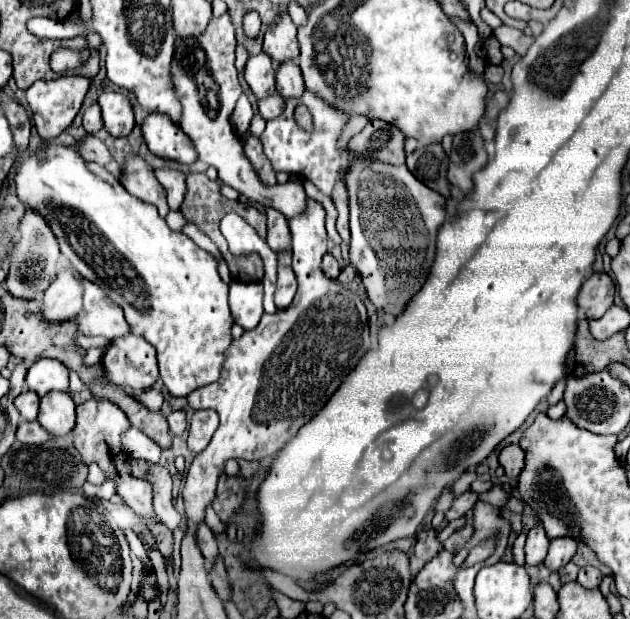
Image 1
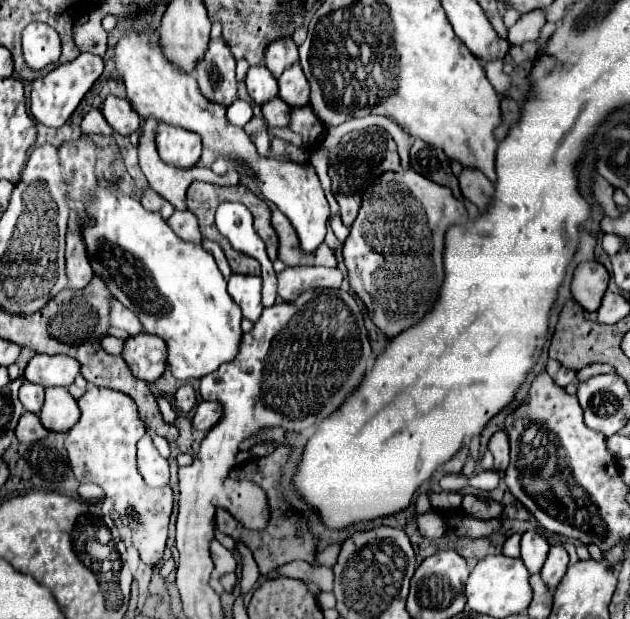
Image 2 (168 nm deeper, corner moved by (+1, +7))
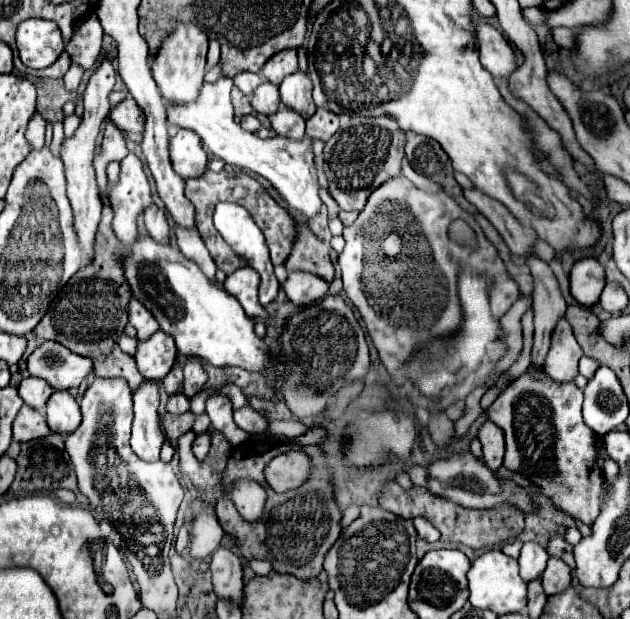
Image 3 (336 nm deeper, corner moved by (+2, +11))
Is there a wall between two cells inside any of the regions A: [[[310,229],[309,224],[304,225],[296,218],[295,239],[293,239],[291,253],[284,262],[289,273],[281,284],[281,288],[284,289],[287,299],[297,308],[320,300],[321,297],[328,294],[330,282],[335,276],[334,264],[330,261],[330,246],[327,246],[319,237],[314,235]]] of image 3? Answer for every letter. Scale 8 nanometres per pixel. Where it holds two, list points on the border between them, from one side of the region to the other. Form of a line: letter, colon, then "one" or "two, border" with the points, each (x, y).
A: two, border (289, 272), (291, 270), (306, 270), (321, 276), (329, 282)

